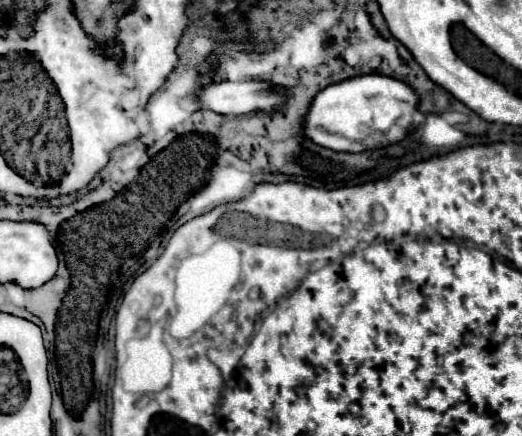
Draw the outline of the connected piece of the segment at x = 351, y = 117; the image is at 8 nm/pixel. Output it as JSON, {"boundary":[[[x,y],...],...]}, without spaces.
{"boundary":[[[357,75],[349,77],[345,81],[327,85],[323,91],[319,91],[313,101],[309,111],[303,117],[303,133],[311,137],[317,145],[323,145],[333,151],[349,151],[349,153],[359,153],[375,147],[385,147],[389,143],[401,141],[411,129],[413,129],[413,113],[417,111],[417,101],[419,97],[407,87],[403,81],[397,81],[393,77],[385,75]]]}

